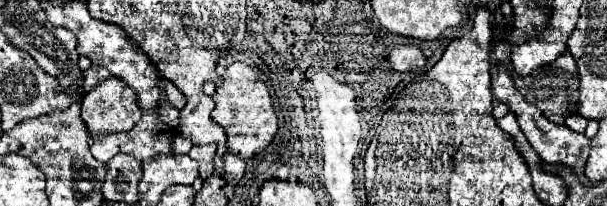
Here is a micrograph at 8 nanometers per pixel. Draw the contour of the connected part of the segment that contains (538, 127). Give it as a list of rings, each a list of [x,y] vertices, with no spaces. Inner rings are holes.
[[[497,65],[497,67],[493,69],[491,91],[493,91],[493,95],[495,95],[499,101],[503,101],[503,103],[507,103],[507,105],[511,107],[511,111],[515,113],[515,117],[517,117],[517,121],[519,121],[521,131],[525,133],[527,141],[533,145],[533,149],[539,153],[541,159],[545,159],[547,163],[563,163],[563,165],[569,165],[569,167],[575,169],[575,175],[579,177],[581,183],[585,183],[585,185],[591,183],[591,181],[583,175],[583,167],[585,167],[591,149],[590,139],[583,137],[581,133],[571,131],[571,129],[565,127],[565,125],[553,125],[551,121],[547,121],[547,119],[539,113],[539,109],[533,109],[533,105],[529,105],[529,103],[527,103],[521,95],[517,95],[517,91],[513,89],[513,79],[509,77],[509,71],[505,69],[505,65]]]

